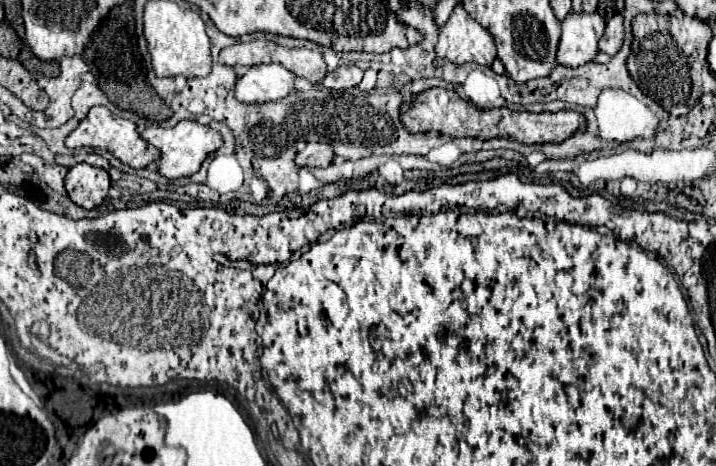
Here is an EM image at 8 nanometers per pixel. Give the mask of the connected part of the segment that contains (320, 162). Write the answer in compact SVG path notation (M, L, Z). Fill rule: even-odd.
M310 142L302 152L296 154L294 162L296 166L308 166L308 168L326 168L332 164L334 150L330 144L324 142Z

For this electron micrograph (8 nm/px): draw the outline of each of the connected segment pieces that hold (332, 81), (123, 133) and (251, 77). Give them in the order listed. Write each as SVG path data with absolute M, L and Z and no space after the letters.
M350 64L350 66L338 66L336 70L328 72L324 76L322 84L332 90L348 90L352 86L358 86L360 80L362 80L362 70L354 64Z
M94 106L90 108L90 112L86 114L84 120L78 122L78 126L64 138L64 144L68 148L82 148L82 146L90 146L90 148L102 148L108 150L112 156L116 156L122 164L128 164L130 168L146 168L150 166L156 156L160 156L160 152L156 152L156 148L152 148L152 144L140 140L140 134L134 128L134 122L124 120L114 116L108 108L104 106Z
M282 64L250 66L234 86L234 96L240 102L270 102L288 96L294 90L292 72Z

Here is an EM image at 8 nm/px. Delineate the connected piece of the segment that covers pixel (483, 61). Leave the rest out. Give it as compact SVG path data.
M458 2L452 10L448 22L440 28L436 54L454 64L476 62L480 66L490 66L496 58L496 46L490 32L484 32L476 20Z

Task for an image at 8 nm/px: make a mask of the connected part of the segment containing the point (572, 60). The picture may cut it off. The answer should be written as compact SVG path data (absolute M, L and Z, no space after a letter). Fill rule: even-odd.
M570 12L562 20L562 36L556 52L556 62L578 68L598 54L598 40L604 34L606 20L600 14Z

